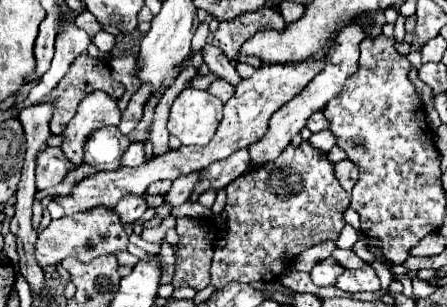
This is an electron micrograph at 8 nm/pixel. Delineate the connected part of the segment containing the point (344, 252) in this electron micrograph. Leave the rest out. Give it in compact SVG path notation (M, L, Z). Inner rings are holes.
M342 249L334 250L334 258L337 262L340 262L344 268L364 268L366 262L360 260L351 249Z

